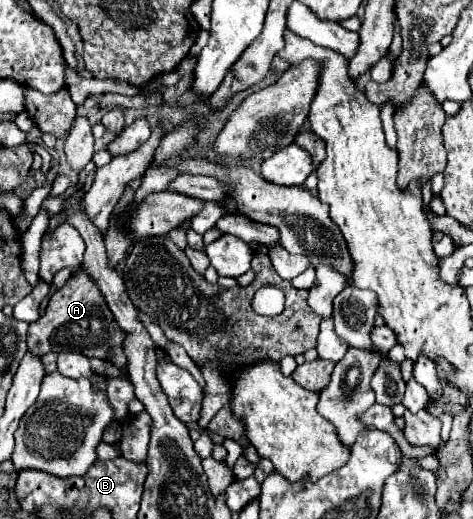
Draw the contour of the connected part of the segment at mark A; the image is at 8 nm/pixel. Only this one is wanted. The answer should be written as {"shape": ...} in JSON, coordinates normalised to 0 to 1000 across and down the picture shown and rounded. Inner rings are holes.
{"shape":[[[175,516],[108,570],[91,613],[61,628],[57,659],[61,678],[78,686],[91,686],[99,678],[171,678],[184,690],[239,697],[247,709],[260,709],[268,701],[268,690],[260,682],[260,636],[247,628],[205,543]]]}

